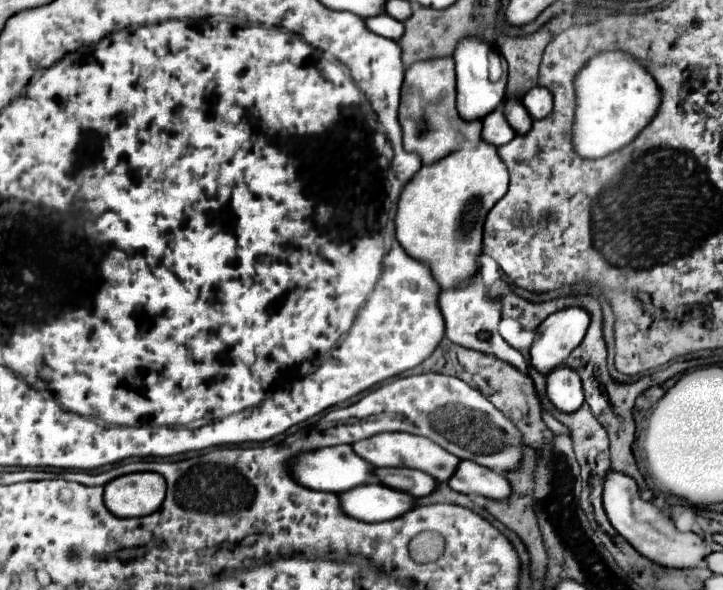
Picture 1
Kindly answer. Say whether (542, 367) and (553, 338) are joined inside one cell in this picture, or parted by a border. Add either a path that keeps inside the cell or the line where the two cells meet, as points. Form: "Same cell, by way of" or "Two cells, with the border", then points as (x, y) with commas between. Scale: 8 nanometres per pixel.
Same cell, by way of (542, 353)

